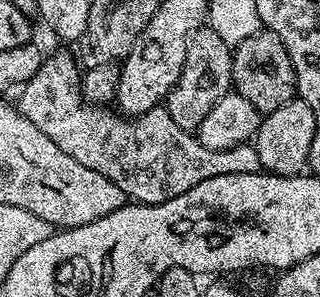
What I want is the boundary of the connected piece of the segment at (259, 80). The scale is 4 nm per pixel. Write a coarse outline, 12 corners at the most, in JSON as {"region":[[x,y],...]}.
{"region":[[275,32],[232,47],[232,89],[267,115],[298,97]]}

